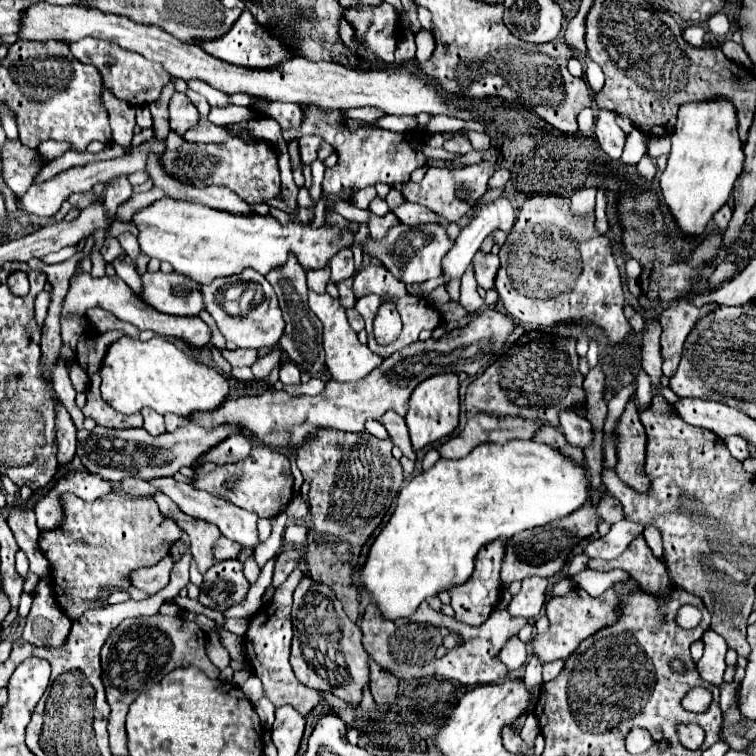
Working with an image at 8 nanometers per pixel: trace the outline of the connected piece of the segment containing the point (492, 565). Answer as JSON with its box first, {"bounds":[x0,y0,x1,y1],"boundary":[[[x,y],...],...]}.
{"bounds":[449,540,505,626],"boundary":[[[493,540],[493,542],[485,544],[481,548],[481,552],[477,552],[477,554],[479,556],[475,560],[475,570],[473,570],[473,576],[467,580],[467,584],[461,584],[461,586],[449,590],[451,608],[455,610],[455,620],[465,622],[469,626],[481,626],[499,602],[499,594],[501,594],[499,570],[501,570],[503,556],[505,556],[505,542],[503,540]]]}

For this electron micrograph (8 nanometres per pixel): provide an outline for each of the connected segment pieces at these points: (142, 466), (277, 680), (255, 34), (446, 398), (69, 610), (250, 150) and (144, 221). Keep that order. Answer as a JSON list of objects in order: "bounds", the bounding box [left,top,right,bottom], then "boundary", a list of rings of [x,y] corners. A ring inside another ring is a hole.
[{"bounds":[77,422,241,482],"boundary":[[[185,422],[175,432],[165,432],[161,436],[151,436],[143,428],[135,430],[113,430],[97,426],[97,440],[87,440],[91,434],[87,430],[77,432],[77,456],[81,458],[83,466],[101,476],[109,482],[121,482],[123,478],[159,478],[159,476],[173,476],[183,466],[193,466],[205,452],[221,444],[229,434],[241,432],[239,424],[223,424],[211,430],[205,430],[197,424]]]},{"bounds":[243,568,323,716],"boundary":[[[295,568],[289,574],[289,578],[275,590],[273,600],[265,608],[261,608],[261,612],[257,614],[259,624],[255,624],[255,616],[249,620],[249,628],[247,628],[245,636],[243,636],[243,642],[245,642],[245,658],[251,664],[253,674],[263,682],[265,698],[269,698],[275,708],[289,704],[299,714],[307,716],[323,700],[321,698],[321,692],[303,686],[295,678],[295,674],[291,670],[291,664],[289,664],[289,648],[291,648],[291,638],[293,638],[291,604],[293,604],[293,592],[295,592],[299,580],[303,578],[303,574],[305,572],[299,570],[299,568]]]},{"bounds":[201,10,293,70],"boundary":[[[243,10],[243,14],[233,24],[233,28],[223,36],[223,40],[205,42],[201,48],[223,62],[237,64],[243,68],[257,68],[257,70],[275,68],[275,66],[283,64],[285,60],[293,58],[293,56],[289,56],[289,48],[285,48],[285,44],[281,44],[281,40],[273,38],[267,28],[261,28],[261,24],[257,24],[257,20],[253,20],[253,14],[249,10]]]},{"bounds":[405,374,459,450],"boundary":[[[437,374],[421,382],[411,398],[409,410],[405,416],[413,450],[421,450],[445,436],[449,436],[459,424],[459,380],[455,374]]]},{"bounds":[39,492,181,618],"boundary":[[[109,492],[95,502],[83,502],[81,498],[69,494],[65,496],[65,526],[61,530],[43,532],[39,536],[39,548],[45,558],[51,562],[51,576],[53,576],[53,592],[55,600],[61,604],[63,612],[69,618],[79,618],[85,610],[97,608],[95,598],[99,598],[99,588],[103,586],[119,586],[129,588],[129,574],[137,568],[157,564],[171,548],[181,540],[181,528],[173,522],[163,518],[159,506],[151,498],[131,498],[127,494]]]},{"bounds":[161,138,281,202],"boundary":[[[231,138],[225,144],[181,144],[173,152],[161,156],[163,168],[177,180],[193,186],[227,186],[245,202],[263,202],[267,198],[277,198],[281,192],[277,154],[267,142],[247,144],[245,140]]]},{"bounds":[133,198,355,284],"boundary":[[[163,198],[139,210],[133,220],[139,230],[141,252],[169,262],[175,272],[201,284],[211,284],[215,278],[241,274],[245,268],[253,268],[265,276],[273,268],[285,266],[291,254],[305,272],[325,268],[331,256],[335,256],[341,248],[353,248],[355,244],[355,232],[339,228],[337,224],[325,224],[321,228],[311,224],[303,226],[299,222],[281,224],[271,214],[241,216],[213,210],[203,204],[177,202],[173,198]]]}]

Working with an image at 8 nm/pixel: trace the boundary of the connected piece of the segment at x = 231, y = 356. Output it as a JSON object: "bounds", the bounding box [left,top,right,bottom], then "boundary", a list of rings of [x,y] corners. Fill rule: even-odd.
{"bounds":[223,350,257,366],"boundary":[[[223,350],[223,358],[231,364],[231,366],[251,366],[257,360],[257,352],[255,350]]]}

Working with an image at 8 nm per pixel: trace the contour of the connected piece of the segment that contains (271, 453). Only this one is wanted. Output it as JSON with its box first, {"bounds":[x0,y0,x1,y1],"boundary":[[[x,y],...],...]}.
{"bounds":[193,444,293,518],"boundary":[[[259,444],[251,450],[251,456],[247,460],[241,460],[237,464],[219,466],[205,462],[195,466],[193,488],[229,500],[231,504],[237,504],[243,510],[257,512],[259,518],[273,518],[281,514],[283,506],[287,506],[293,498],[293,474],[289,460],[283,452],[277,452],[273,448],[261,448]]]}

